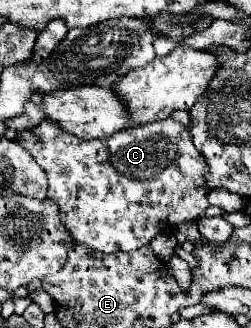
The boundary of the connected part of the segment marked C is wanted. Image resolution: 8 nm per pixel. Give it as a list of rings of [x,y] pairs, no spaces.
[[[172,117],[168,119],[162,119],[158,123],[148,123],[146,127],[134,127],[134,131],[118,131],[114,133],[112,137],[108,139],[92,139],[92,141],[84,141],[84,139],[74,139],[72,135],[66,135],[64,131],[58,131],[58,127],[54,127],[54,123],[46,123],[42,121],[40,125],[32,127],[32,129],[24,129],[24,131],[18,131],[16,135],[16,143],[22,145],[24,149],[28,149],[32,153],[32,157],[36,159],[36,163],[46,171],[46,177],[48,177],[48,199],[58,205],[60,209],[60,221],[64,223],[64,227],[68,229],[68,233],[72,235],[72,239],[76,243],[82,243],[94,251],[100,251],[100,253],[118,253],[118,251],[134,251],[138,247],[146,247],[158,233],[168,233],[170,229],[174,229],[178,223],[184,223],[184,221],[196,221],[196,219],[202,219],[204,217],[204,211],[210,207],[208,199],[206,199],[206,193],[208,193],[208,187],[206,187],[206,161],[202,159],[202,155],[198,155],[196,147],[192,145],[192,139],[190,139],[190,131],[186,125],[174,121]]]

